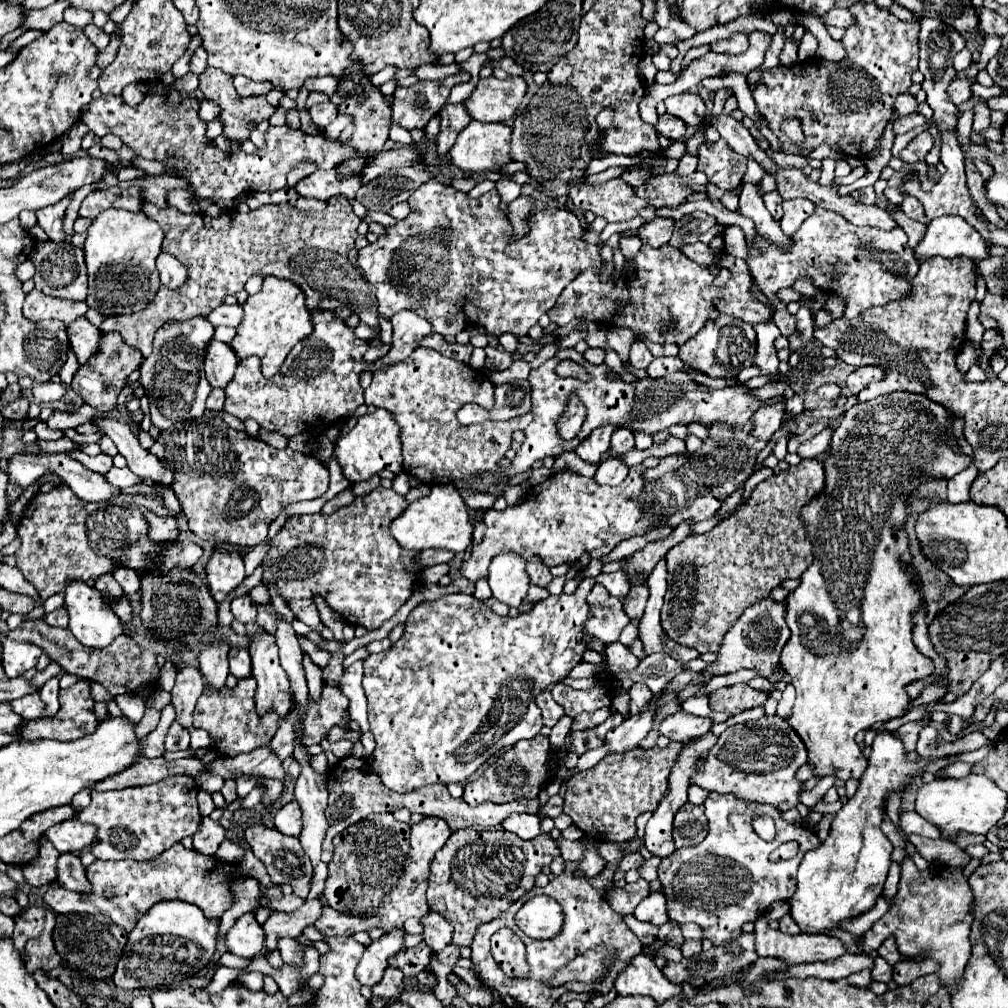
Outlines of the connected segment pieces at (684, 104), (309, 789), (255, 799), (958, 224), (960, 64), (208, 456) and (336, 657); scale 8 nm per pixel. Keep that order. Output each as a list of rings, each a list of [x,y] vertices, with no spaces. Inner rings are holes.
[[[683,92],[677,96],[669,96],[665,100],[665,106],[667,106],[667,114],[681,118],[689,128],[695,128],[703,120],[707,120],[707,108],[699,94]]]
[[[297,742],[297,748],[295,748],[293,756],[301,764],[301,776],[297,778],[297,784],[295,784],[295,800],[299,802],[301,812],[303,812],[303,830],[299,834],[299,840],[301,840],[301,846],[303,846],[305,854],[309,856],[309,860],[315,866],[313,882],[319,882],[319,880],[327,878],[327,864],[321,862],[321,842],[323,842],[323,834],[327,830],[327,820],[325,820],[325,814],[323,814],[325,808],[327,808],[327,774],[317,774],[309,766],[309,754],[307,754],[307,750],[301,742]]]
[[[262,786],[256,787],[253,789],[243,800],[241,803],[241,808],[250,809],[255,804],[259,803],[262,798],[262,794],[265,792],[265,788]]]
[[[943,216],[931,220],[927,226],[923,240],[917,244],[915,260],[923,262],[933,256],[943,258],[955,258],[965,256],[971,260],[981,260],[989,256],[989,248],[983,242],[981,234],[977,230],[971,230],[963,218],[955,216]]]
[[[961,50],[957,56],[955,56],[955,60],[953,60],[953,68],[957,70],[957,72],[961,72],[961,70],[965,70],[969,64],[971,64],[971,50]]]
[[[203,416],[191,422],[179,422],[179,426],[171,426],[169,430],[161,432],[149,452],[173,472],[171,490],[175,492],[183,514],[187,516],[189,530],[197,538],[213,544],[225,542],[253,548],[265,542],[269,524],[287,504],[299,500],[315,500],[329,488],[329,472],[321,462],[317,462],[317,458],[295,452],[291,448],[271,448],[269,444],[249,438],[247,434],[237,434],[229,426],[221,424],[219,418]]]
[[[333,652],[329,664],[323,668],[323,680],[329,686],[337,686],[339,684],[339,676],[343,674],[343,652]]]

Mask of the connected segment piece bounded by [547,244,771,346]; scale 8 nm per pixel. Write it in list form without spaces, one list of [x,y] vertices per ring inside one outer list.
[[[643,246],[635,262],[635,274],[627,274],[627,264],[621,270],[621,276],[613,280],[613,262],[605,262],[601,268],[591,268],[579,274],[567,290],[559,296],[559,302],[547,312],[551,322],[559,326],[567,326],[575,318],[583,318],[587,322],[597,322],[603,326],[629,328],[635,340],[643,336],[655,344],[677,344],[681,346],[689,338],[693,338],[715,314],[733,314],[735,318],[755,326],[771,320],[771,308],[759,302],[753,292],[753,280],[747,270],[745,260],[735,258],[731,254],[721,254],[717,264],[731,272],[731,280],[723,286],[715,286],[715,276],[707,266],[701,266],[689,260],[683,252],[673,246],[649,248]]]

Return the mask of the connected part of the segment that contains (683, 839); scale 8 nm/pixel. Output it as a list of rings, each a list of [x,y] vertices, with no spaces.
[[[685,804],[677,814],[673,822],[673,840],[677,848],[683,846],[695,846],[703,842],[707,836],[707,818],[703,814],[703,804],[693,806]]]

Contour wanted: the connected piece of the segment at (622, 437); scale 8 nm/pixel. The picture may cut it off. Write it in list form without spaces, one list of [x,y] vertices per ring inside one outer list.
[[[627,428],[615,430],[615,434],[611,438],[611,448],[615,452],[629,452],[629,450],[633,450],[633,446],[635,446],[635,442],[633,442],[633,432],[631,430],[627,430]]]

